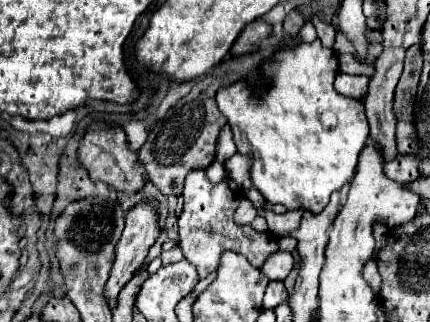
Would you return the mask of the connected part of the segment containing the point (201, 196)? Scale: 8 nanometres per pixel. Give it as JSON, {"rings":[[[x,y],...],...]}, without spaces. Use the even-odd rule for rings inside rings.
{"rings":[[[194,170],[186,176],[184,182],[184,212],[178,218],[178,232],[180,232],[180,248],[184,252],[184,258],[196,268],[198,278],[206,278],[210,272],[216,270],[220,252],[234,250],[240,252],[252,262],[256,268],[262,266],[262,262],[278,250],[276,236],[270,232],[256,232],[252,226],[238,226],[234,222],[234,212],[240,202],[240,190],[232,182],[220,182],[212,184],[206,178],[204,170]]]}

